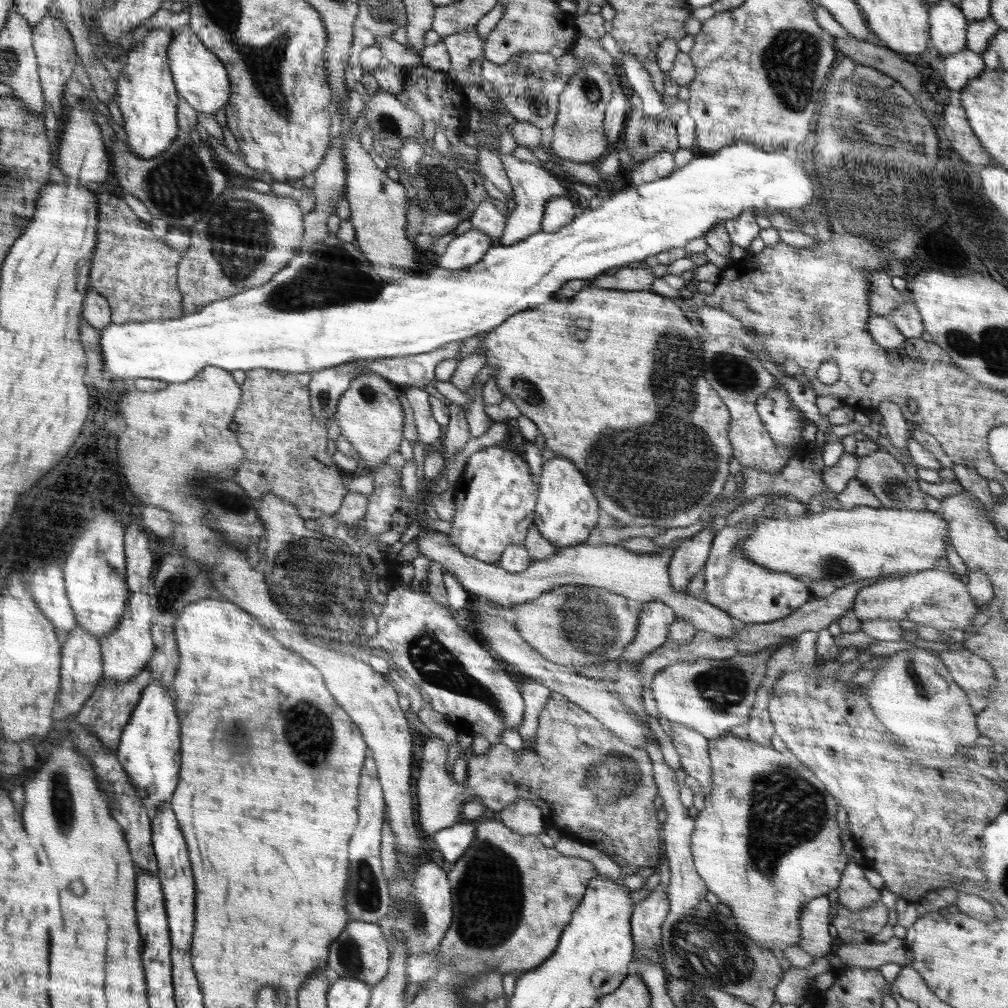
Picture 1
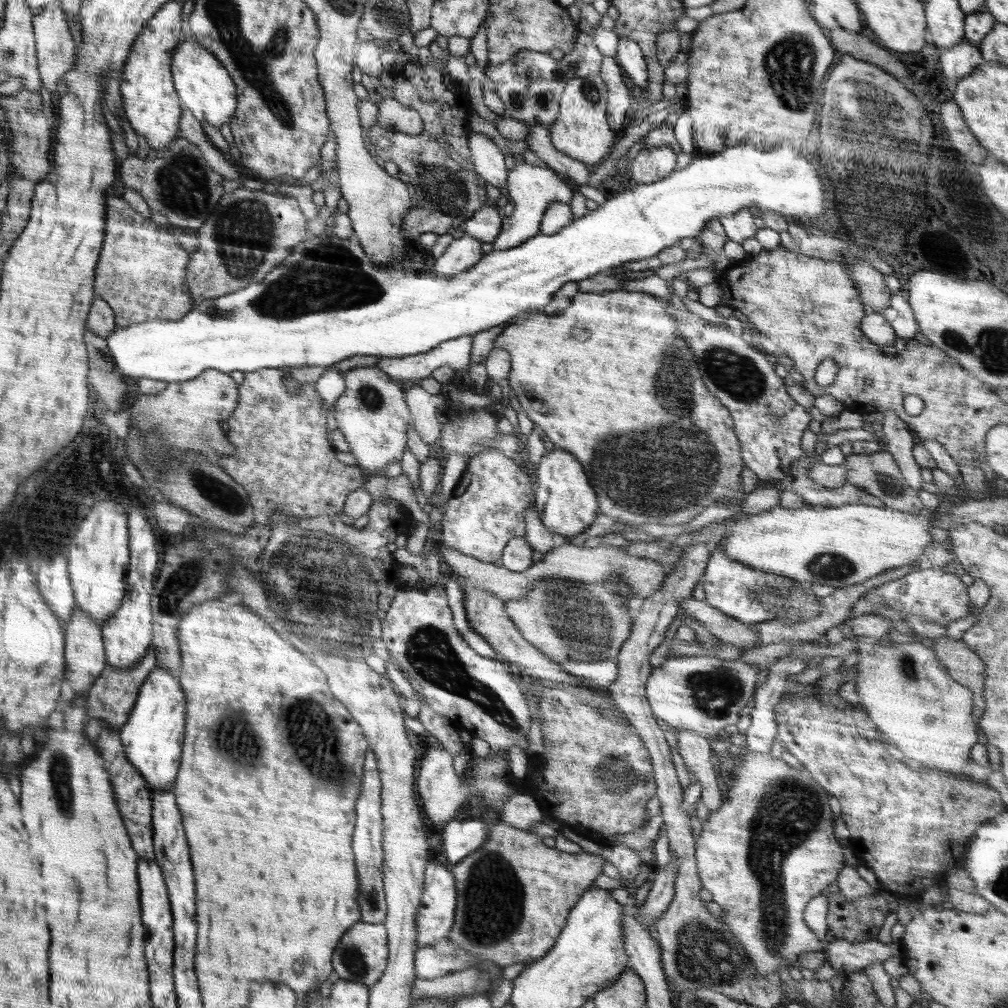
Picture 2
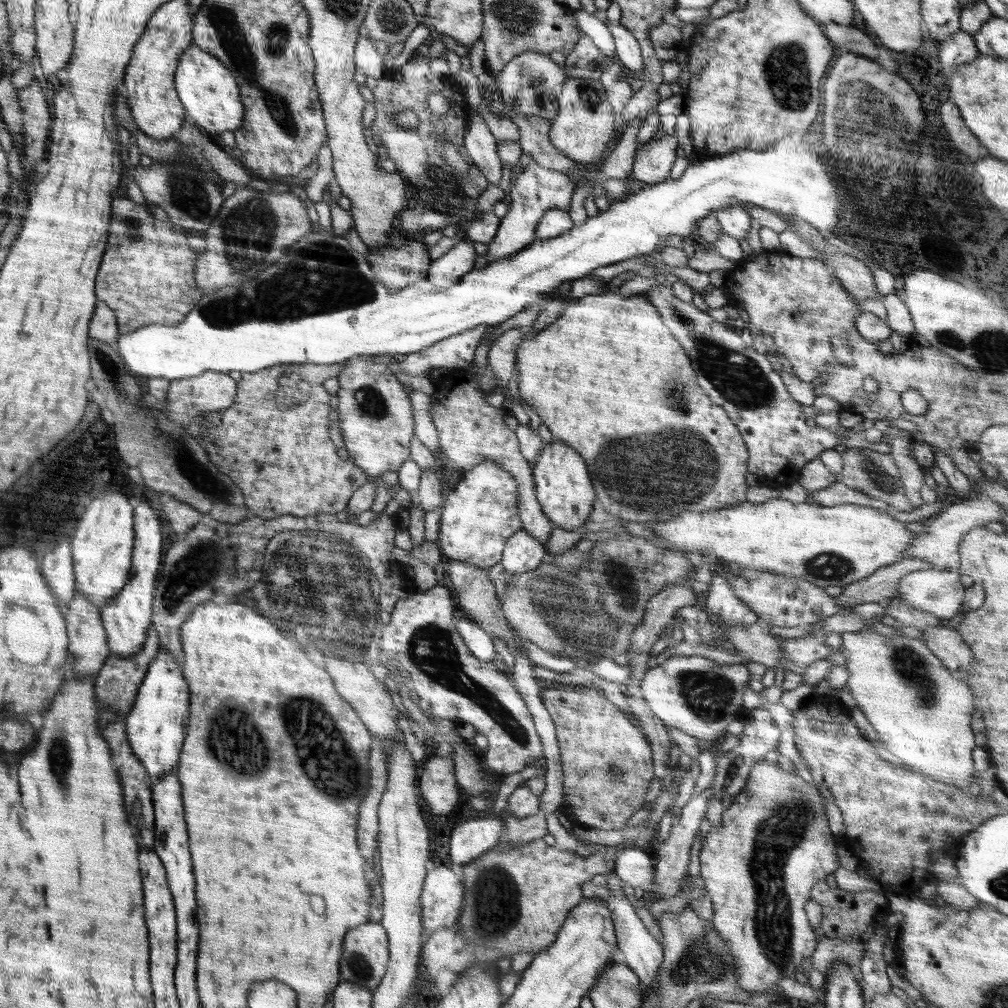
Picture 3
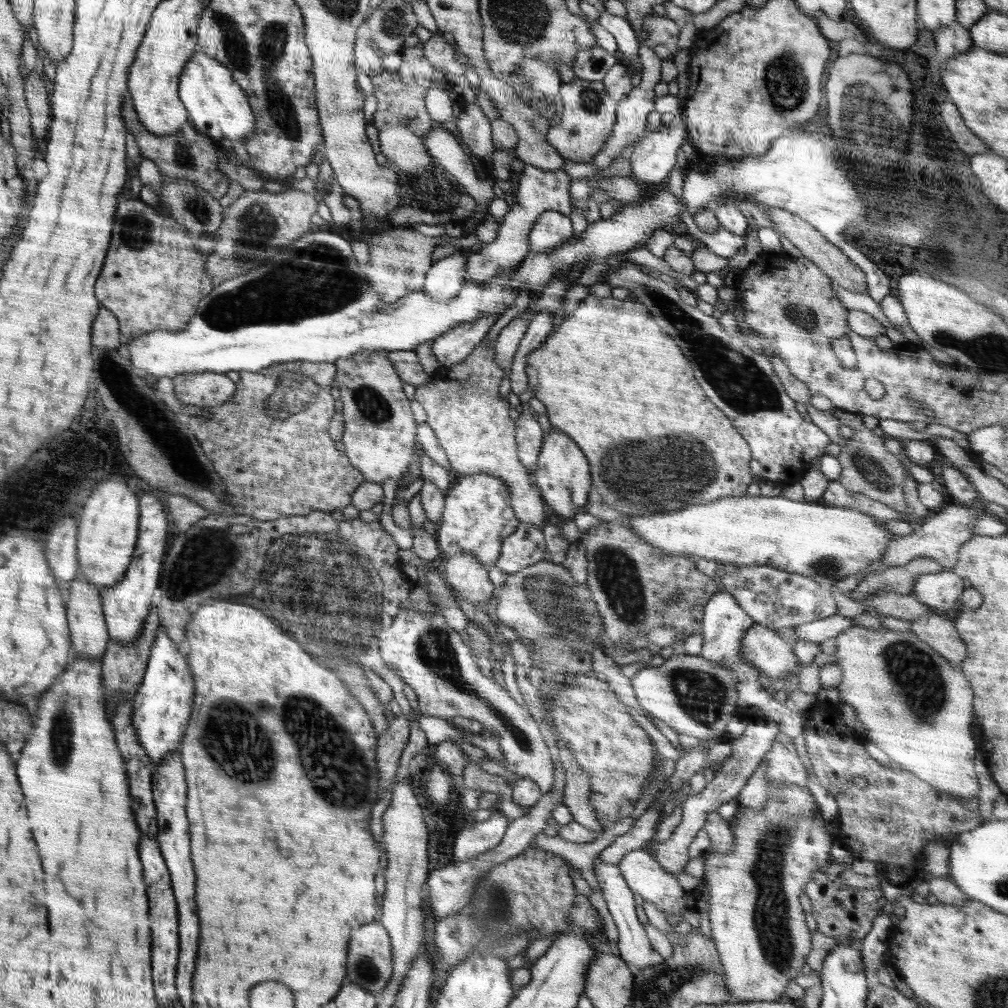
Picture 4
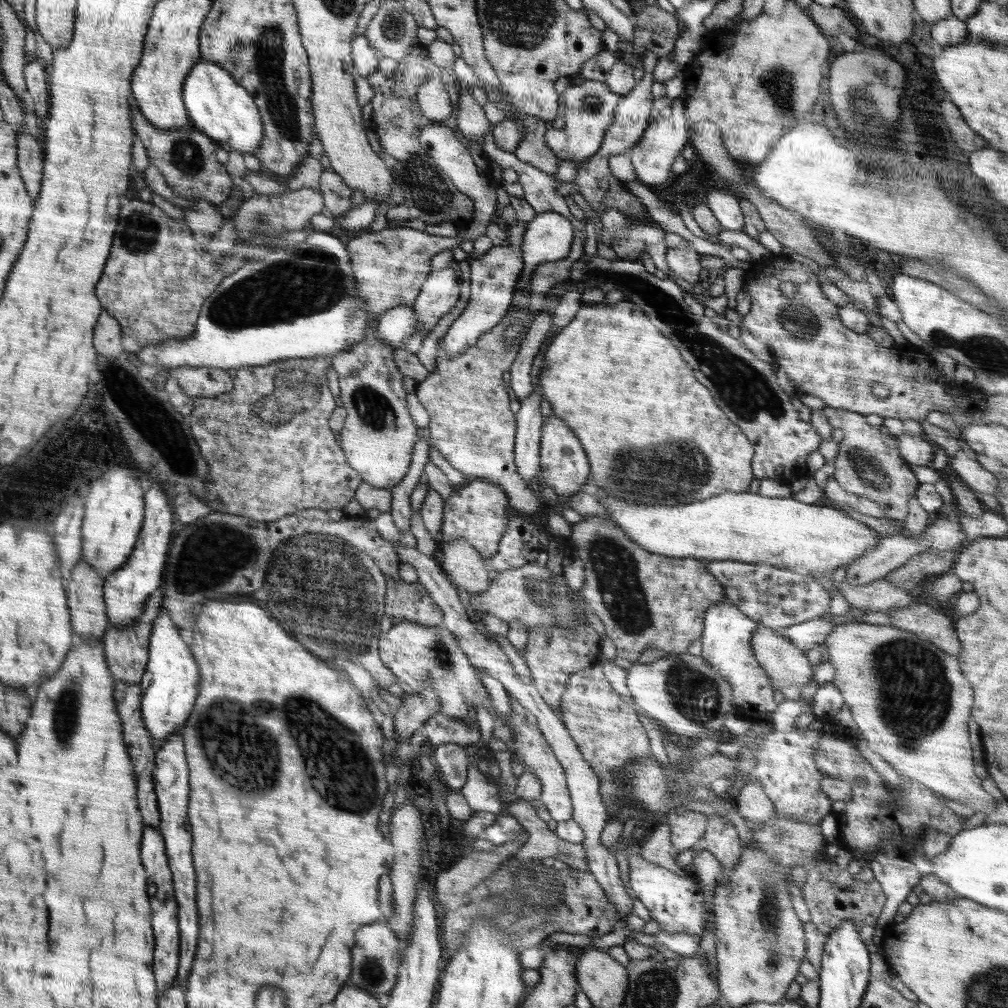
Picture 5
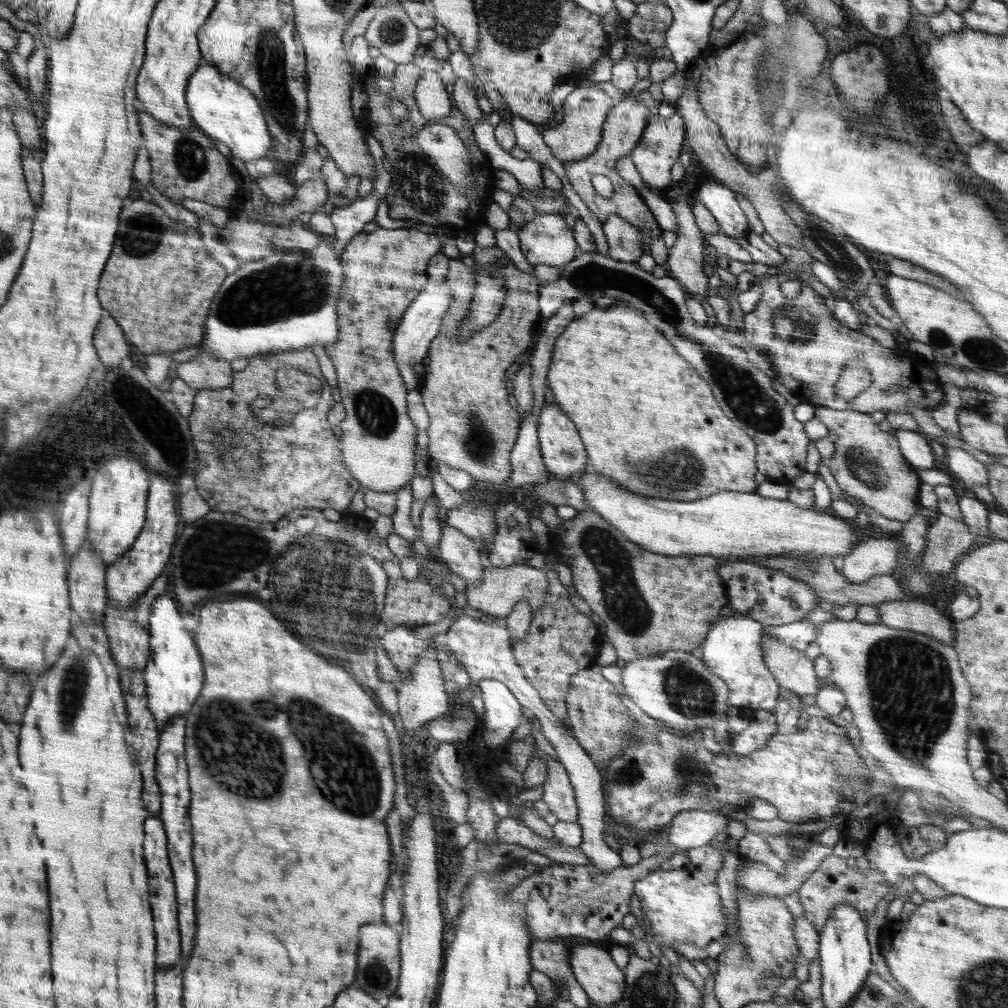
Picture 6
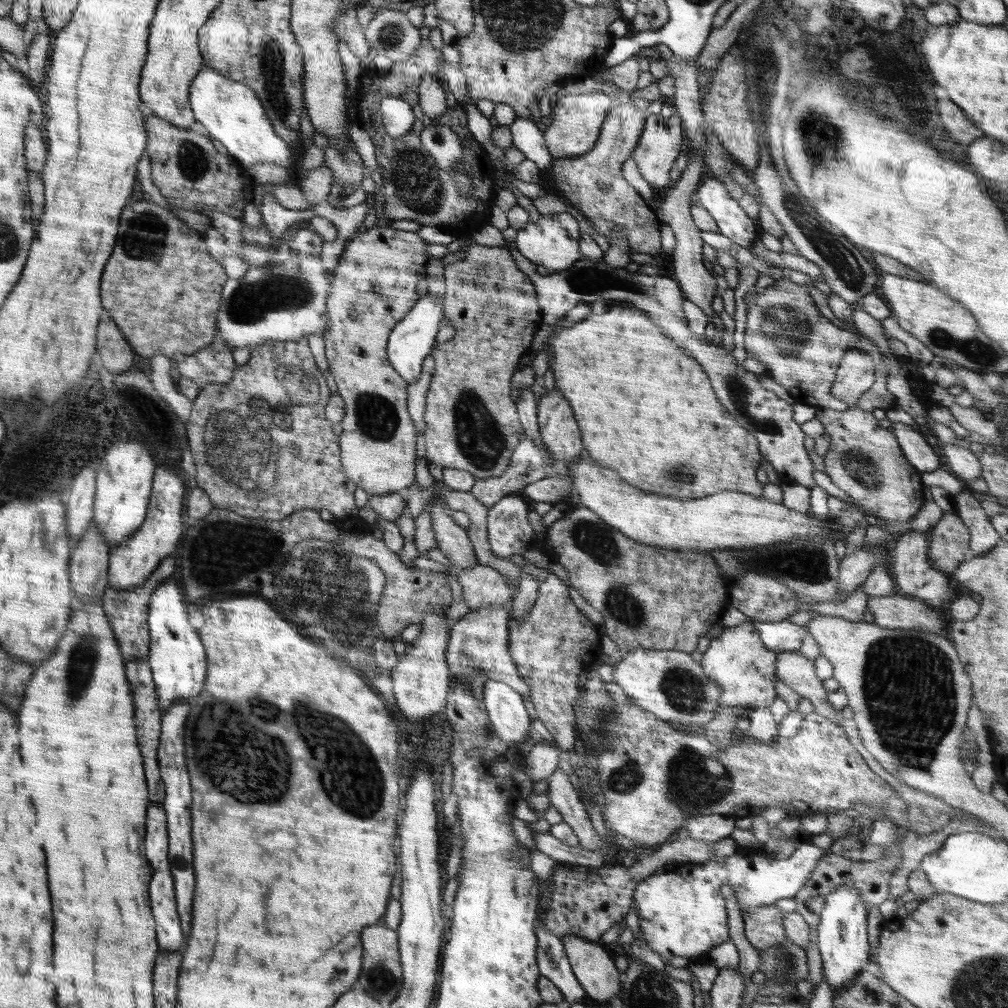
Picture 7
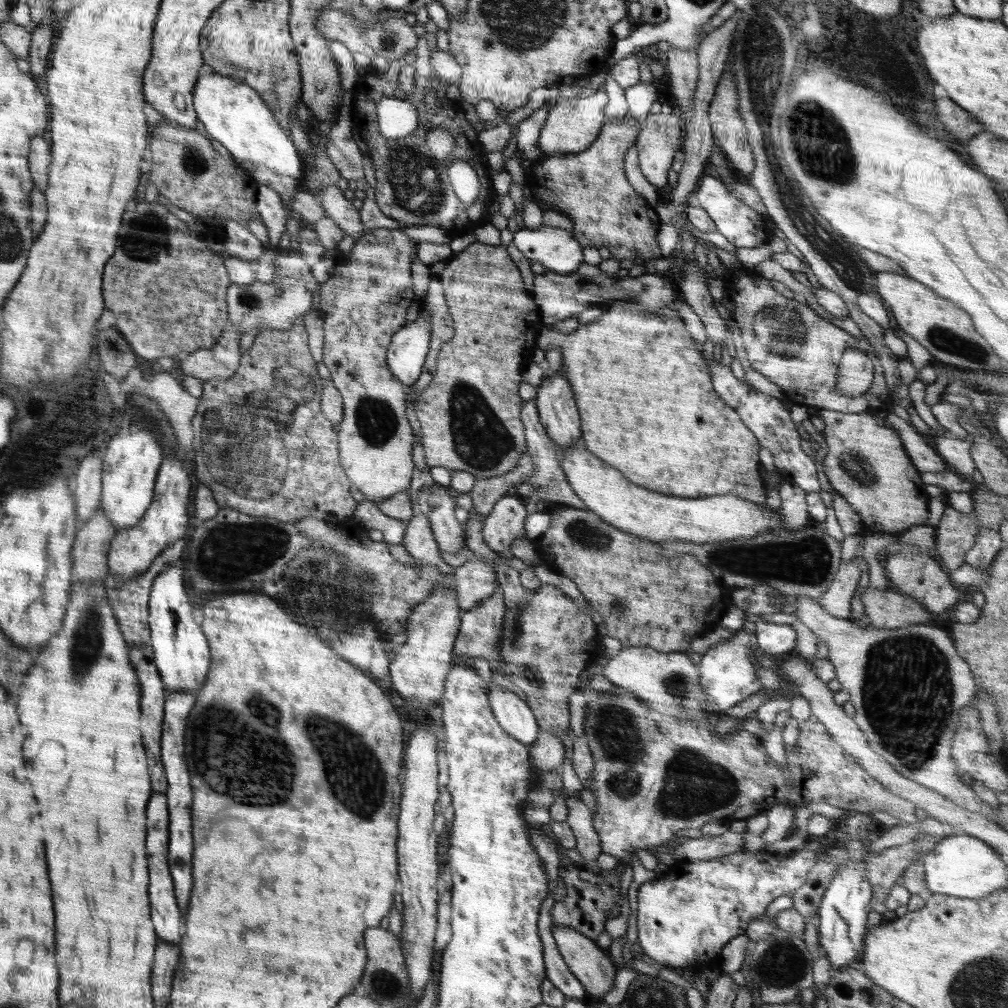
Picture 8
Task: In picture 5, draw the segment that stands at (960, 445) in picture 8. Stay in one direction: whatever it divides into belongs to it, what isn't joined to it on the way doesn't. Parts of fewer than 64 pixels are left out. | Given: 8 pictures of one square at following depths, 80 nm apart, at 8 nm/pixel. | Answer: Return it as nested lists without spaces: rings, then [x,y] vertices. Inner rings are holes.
[[[959,450],[954,457],[949,458],[952,470],[970,487],[978,490],[982,495],[992,494],[999,496],[997,492],[997,476],[984,469],[977,460],[968,458],[964,451]]]

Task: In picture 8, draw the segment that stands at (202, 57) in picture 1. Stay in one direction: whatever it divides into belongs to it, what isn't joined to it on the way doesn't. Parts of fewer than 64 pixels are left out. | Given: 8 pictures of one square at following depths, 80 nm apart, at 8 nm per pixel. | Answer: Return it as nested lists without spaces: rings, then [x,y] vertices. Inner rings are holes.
[[[213,72],[202,77],[202,84],[198,84],[198,100],[194,100],[194,104],[198,104],[198,116],[208,132],[207,136],[218,140],[238,163],[249,160],[255,167],[266,167],[277,174],[294,178],[297,182],[306,177],[300,154],[291,137],[285,133],[273,112],[270,112],[262,97],[251,86]]]

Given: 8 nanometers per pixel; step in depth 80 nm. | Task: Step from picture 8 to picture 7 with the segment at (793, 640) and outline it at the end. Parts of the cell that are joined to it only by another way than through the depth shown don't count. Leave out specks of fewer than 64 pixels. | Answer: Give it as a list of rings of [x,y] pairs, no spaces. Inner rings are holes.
[[[790,621],[782,622],[756,622],[760,640],[763,646],[778,652],[799,652],[802,639],[808,634],[805,625],[797,625]]]

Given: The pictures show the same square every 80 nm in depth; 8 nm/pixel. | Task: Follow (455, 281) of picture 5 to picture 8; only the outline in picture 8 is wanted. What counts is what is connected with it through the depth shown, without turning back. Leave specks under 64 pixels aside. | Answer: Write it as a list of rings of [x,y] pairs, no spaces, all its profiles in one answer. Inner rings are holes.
[[[421,305],[416,320],[402,325],[392,336],[387,348],[389,371],[404,386],[413,385],[421,375],[429,351],[431,316]]]

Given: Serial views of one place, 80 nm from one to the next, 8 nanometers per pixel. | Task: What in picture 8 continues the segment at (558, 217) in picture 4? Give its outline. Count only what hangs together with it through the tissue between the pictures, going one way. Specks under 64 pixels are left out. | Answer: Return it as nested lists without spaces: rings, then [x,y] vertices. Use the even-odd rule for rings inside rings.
[[[541,225],[513,234],[514,246],[530,261],[536,260],[558,274],[574,272],[583,263],[583,248],[567,231]]]

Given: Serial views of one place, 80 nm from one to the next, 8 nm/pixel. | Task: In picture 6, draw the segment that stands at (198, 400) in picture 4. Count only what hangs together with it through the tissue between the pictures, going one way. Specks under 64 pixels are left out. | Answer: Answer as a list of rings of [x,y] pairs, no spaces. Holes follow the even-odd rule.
[[[202,352],[198,358],[194,357],[176,366],[176,376],[198,391],[206,388],[228,388],[233,383],[233,374],[230,362]]]

